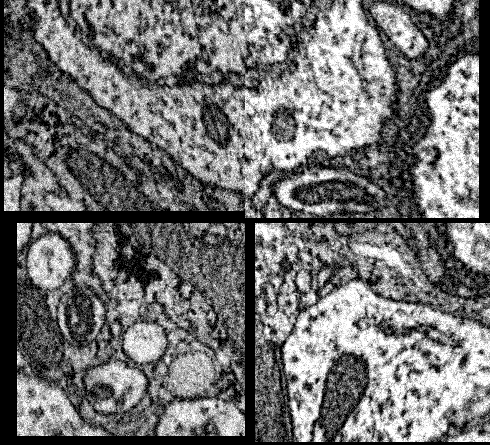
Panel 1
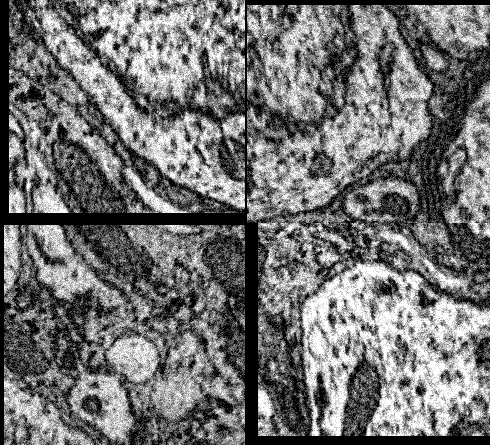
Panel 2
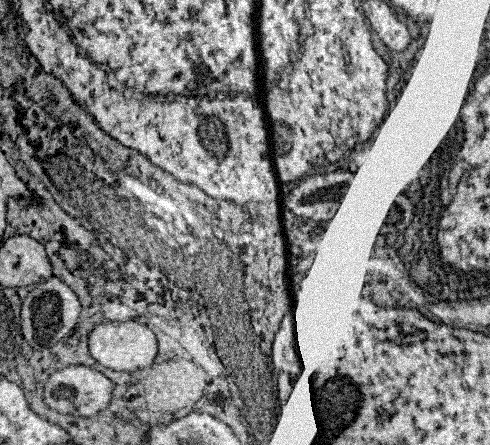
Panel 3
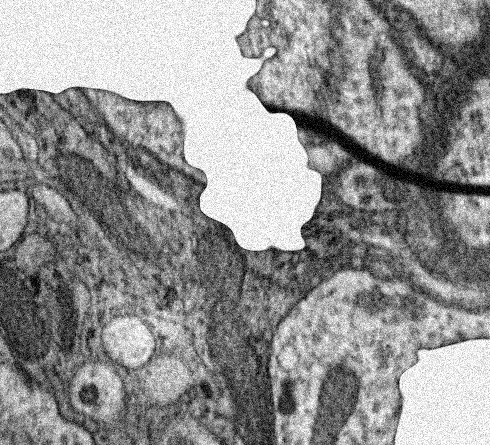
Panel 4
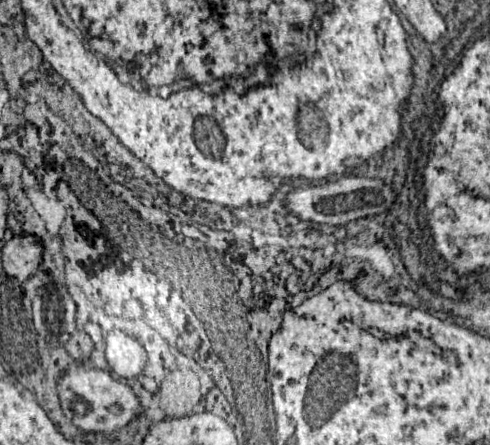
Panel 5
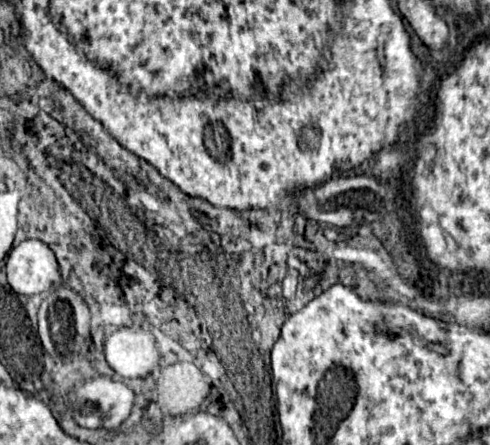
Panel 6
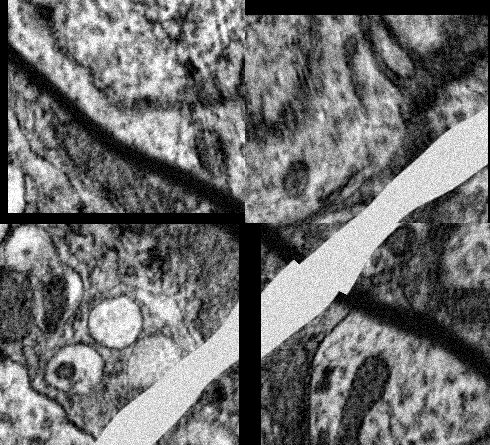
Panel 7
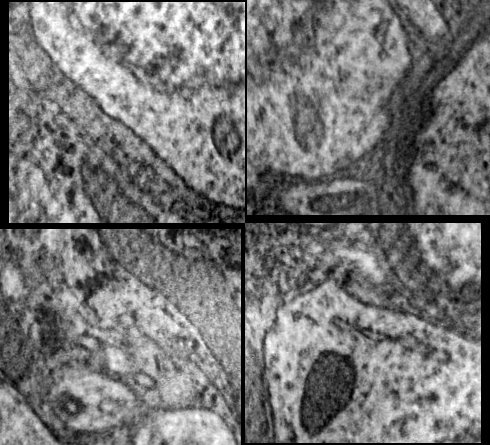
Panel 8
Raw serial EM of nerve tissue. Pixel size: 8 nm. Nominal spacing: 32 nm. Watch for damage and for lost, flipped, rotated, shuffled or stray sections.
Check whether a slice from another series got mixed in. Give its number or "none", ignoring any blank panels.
none

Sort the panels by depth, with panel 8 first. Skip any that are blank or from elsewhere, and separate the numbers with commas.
8, 5, 1, 6, 3, 7, 4, 2

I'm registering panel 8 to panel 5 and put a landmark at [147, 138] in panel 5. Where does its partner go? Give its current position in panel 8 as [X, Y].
[171, 138]

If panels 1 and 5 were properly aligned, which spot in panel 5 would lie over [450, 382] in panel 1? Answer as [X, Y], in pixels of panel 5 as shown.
[452, 399]

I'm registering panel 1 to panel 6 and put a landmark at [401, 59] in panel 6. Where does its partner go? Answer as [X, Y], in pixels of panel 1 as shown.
[381, 69]

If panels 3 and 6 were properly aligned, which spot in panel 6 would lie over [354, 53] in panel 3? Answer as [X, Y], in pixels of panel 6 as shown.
[392, 56]

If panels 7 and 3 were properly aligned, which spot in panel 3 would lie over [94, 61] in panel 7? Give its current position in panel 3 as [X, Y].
[108, 64]

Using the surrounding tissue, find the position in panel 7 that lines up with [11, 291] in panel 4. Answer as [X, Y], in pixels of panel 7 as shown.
[1, 288]

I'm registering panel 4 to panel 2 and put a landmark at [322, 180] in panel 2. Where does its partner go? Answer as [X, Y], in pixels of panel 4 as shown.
[319, 152]

